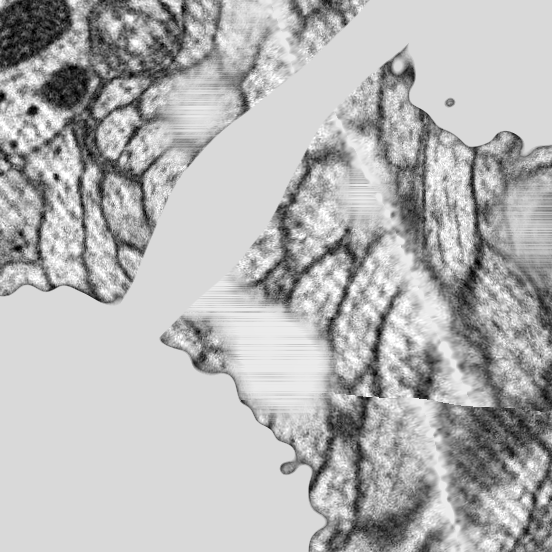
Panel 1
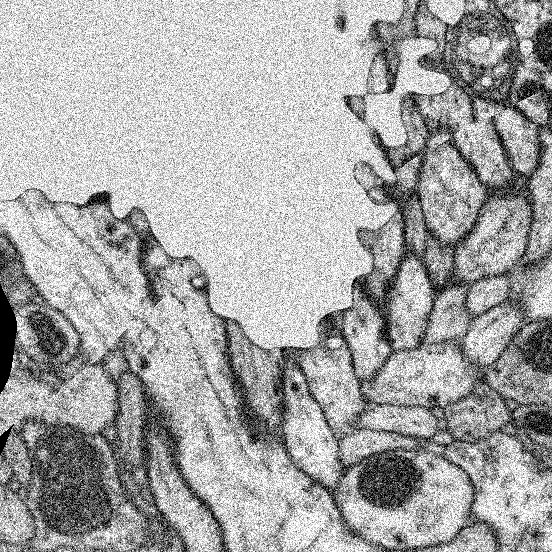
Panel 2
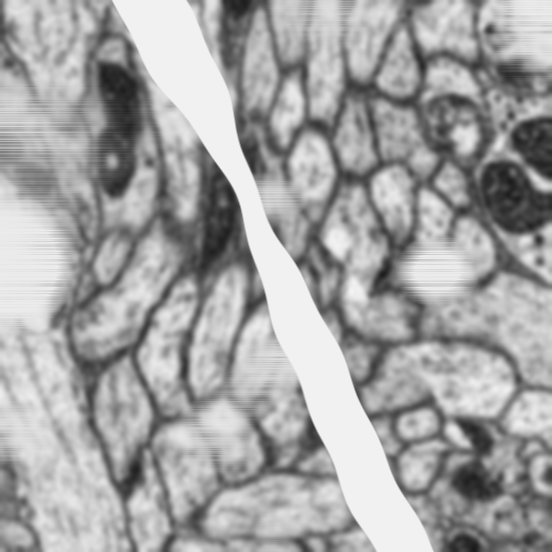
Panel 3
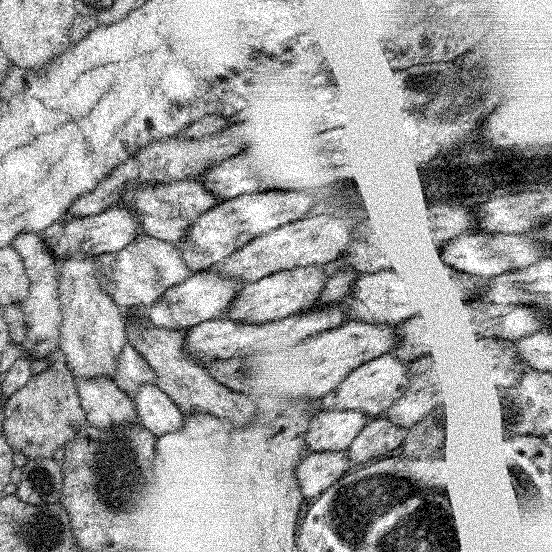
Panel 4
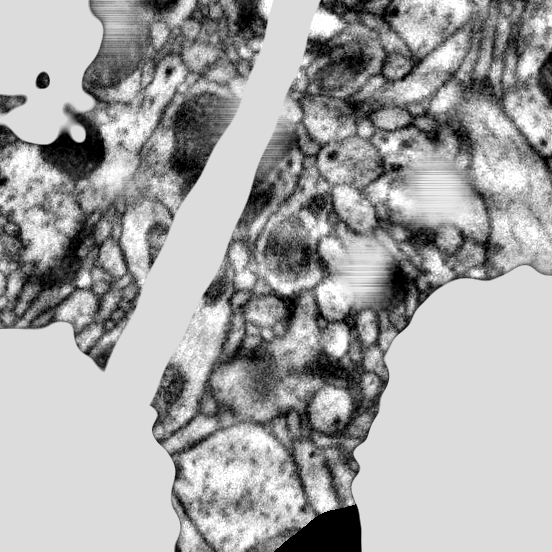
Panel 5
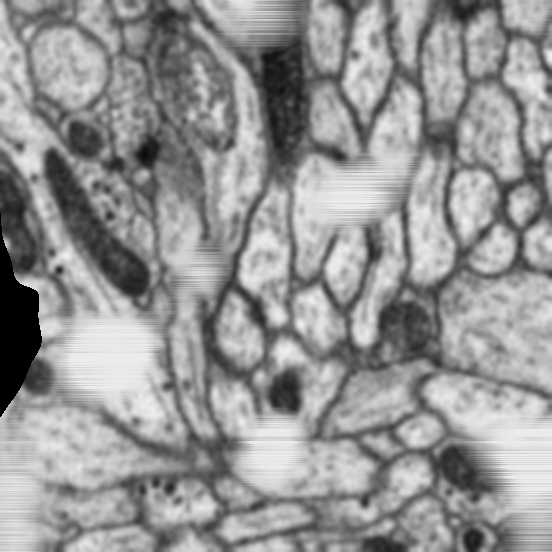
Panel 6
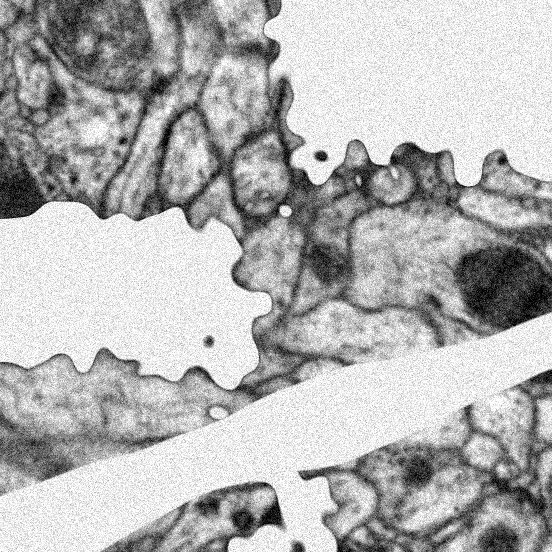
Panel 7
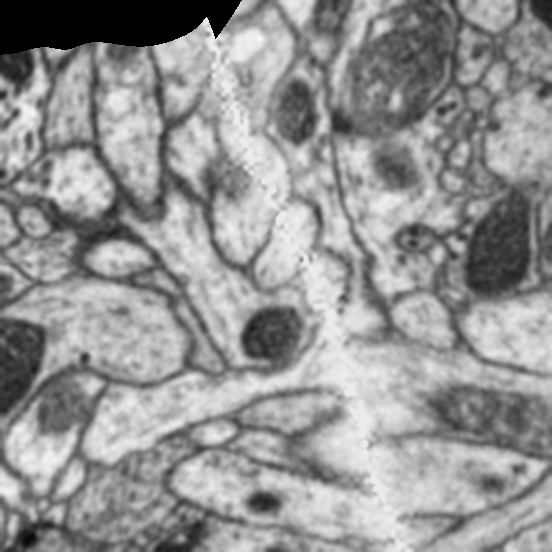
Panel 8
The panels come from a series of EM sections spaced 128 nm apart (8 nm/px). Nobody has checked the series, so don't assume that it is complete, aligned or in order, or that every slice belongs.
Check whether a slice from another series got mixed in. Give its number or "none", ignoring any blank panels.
5

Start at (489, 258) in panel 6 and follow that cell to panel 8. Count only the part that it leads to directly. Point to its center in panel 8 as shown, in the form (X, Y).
(114, 259)

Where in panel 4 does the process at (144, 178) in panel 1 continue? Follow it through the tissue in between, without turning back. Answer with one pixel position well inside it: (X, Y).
(318, 366)

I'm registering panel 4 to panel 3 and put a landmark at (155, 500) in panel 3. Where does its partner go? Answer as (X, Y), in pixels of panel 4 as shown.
(85, 248)

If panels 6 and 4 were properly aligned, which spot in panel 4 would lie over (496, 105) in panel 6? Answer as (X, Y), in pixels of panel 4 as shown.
(520, 368)

